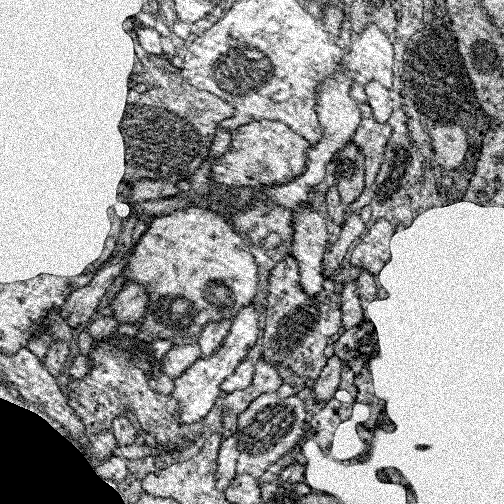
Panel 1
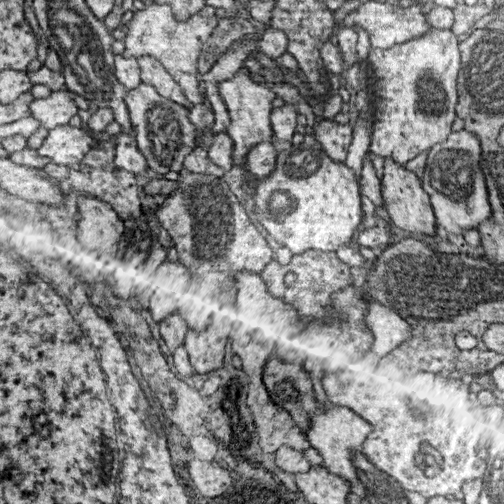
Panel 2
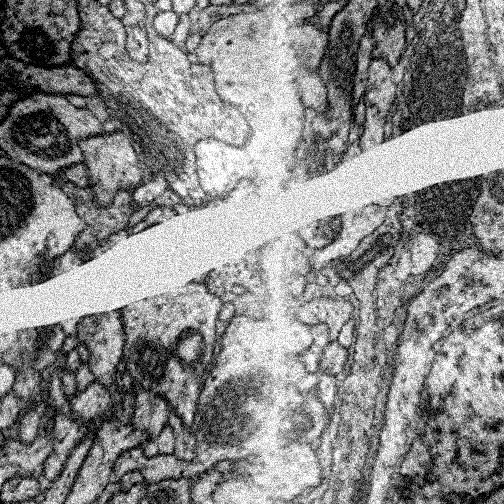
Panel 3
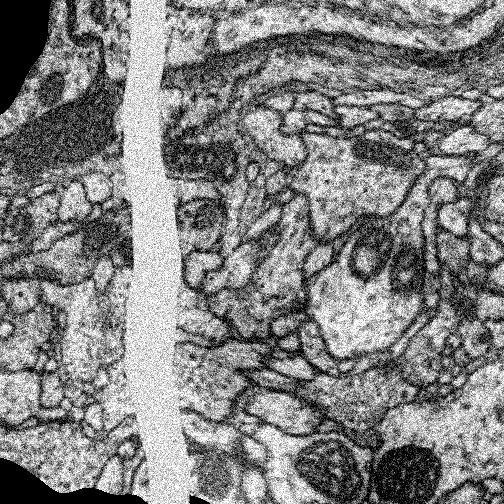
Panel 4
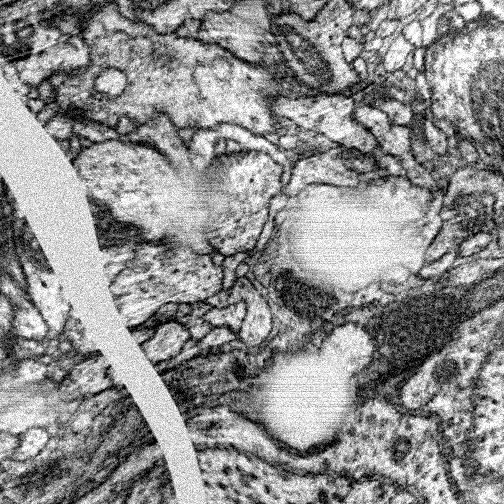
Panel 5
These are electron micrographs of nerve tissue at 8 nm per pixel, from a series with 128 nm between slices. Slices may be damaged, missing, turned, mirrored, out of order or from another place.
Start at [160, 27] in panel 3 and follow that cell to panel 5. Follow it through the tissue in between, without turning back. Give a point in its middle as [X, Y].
[351, 49]

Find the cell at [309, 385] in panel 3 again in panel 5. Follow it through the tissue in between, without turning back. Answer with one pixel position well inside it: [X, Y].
[167, 341]

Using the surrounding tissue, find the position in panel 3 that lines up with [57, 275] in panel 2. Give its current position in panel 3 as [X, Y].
[376, 494]

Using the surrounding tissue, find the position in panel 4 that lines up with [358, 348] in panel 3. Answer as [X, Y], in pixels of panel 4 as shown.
[274, 88]

